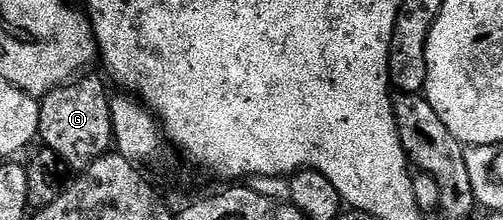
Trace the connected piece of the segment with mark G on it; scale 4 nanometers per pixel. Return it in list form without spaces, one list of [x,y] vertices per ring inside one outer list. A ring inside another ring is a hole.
[[[99,79],[68,81],[42,96],[39,108],[38,138],[42,146],[54,153],[60,164],[68,163],[78,173],[95,159],[112,150],[109,94]]]

